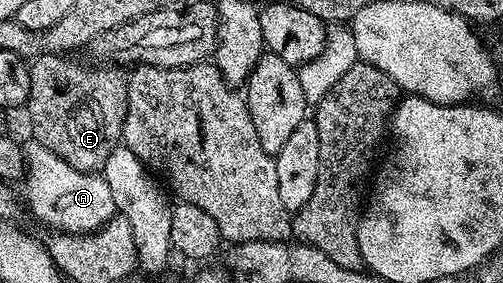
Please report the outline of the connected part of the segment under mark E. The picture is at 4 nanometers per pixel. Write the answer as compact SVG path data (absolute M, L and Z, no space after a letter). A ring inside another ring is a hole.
M42 54L29 63L30 91L24 107L24 113L30 117L30 126L34 129L33 141L44 144L68 164L77 170L101 171L102 166L112 156L112 152L122 142L122 129L128 108L128 77L125 69L114 64L94 64L85 66L77 62L77 57L60 54Z

